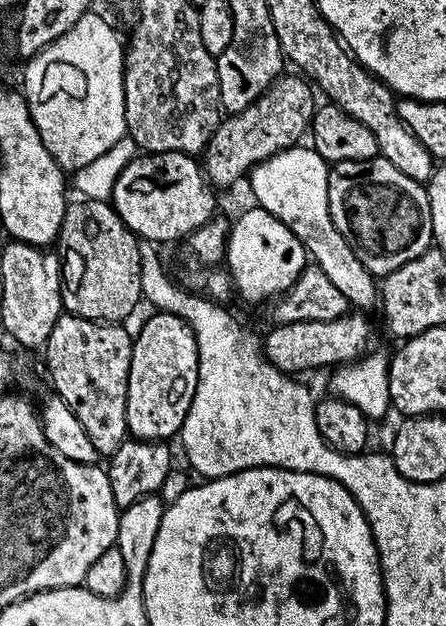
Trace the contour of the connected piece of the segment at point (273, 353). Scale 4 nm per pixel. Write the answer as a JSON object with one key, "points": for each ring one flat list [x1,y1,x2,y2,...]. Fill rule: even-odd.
{"points":[[347,312,334,322,308,320,283,326,275,325,274,331,264,338,264,353,267,362,277,370,298,376,301,370,318,370,321,366,337,367,355,361,367,353,370,342,370,326,361,318,361,313]]}

